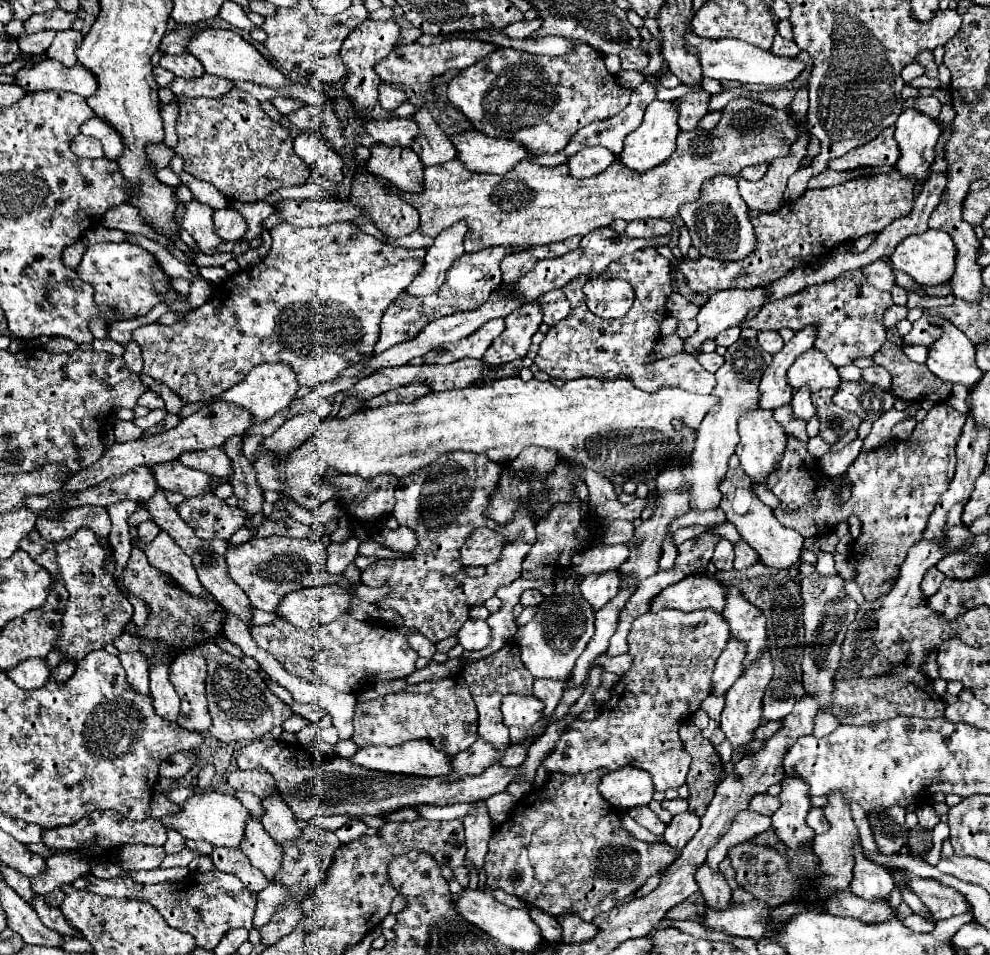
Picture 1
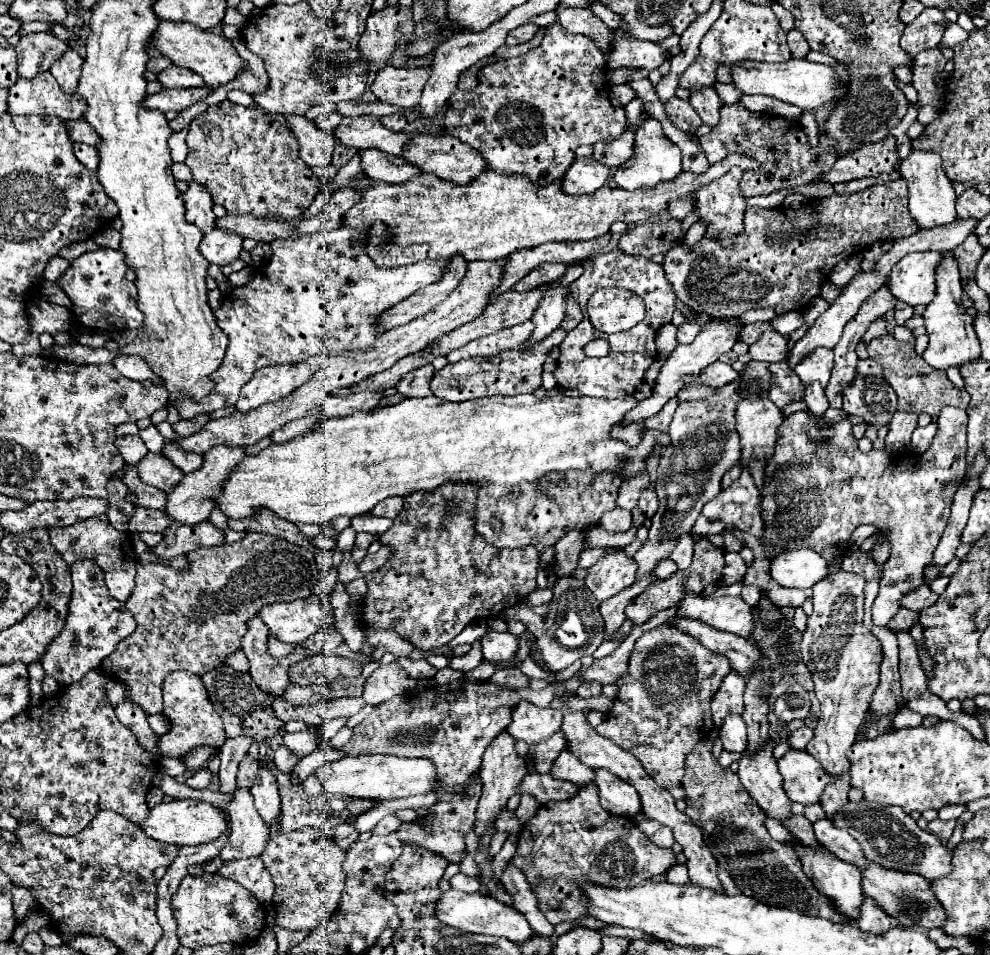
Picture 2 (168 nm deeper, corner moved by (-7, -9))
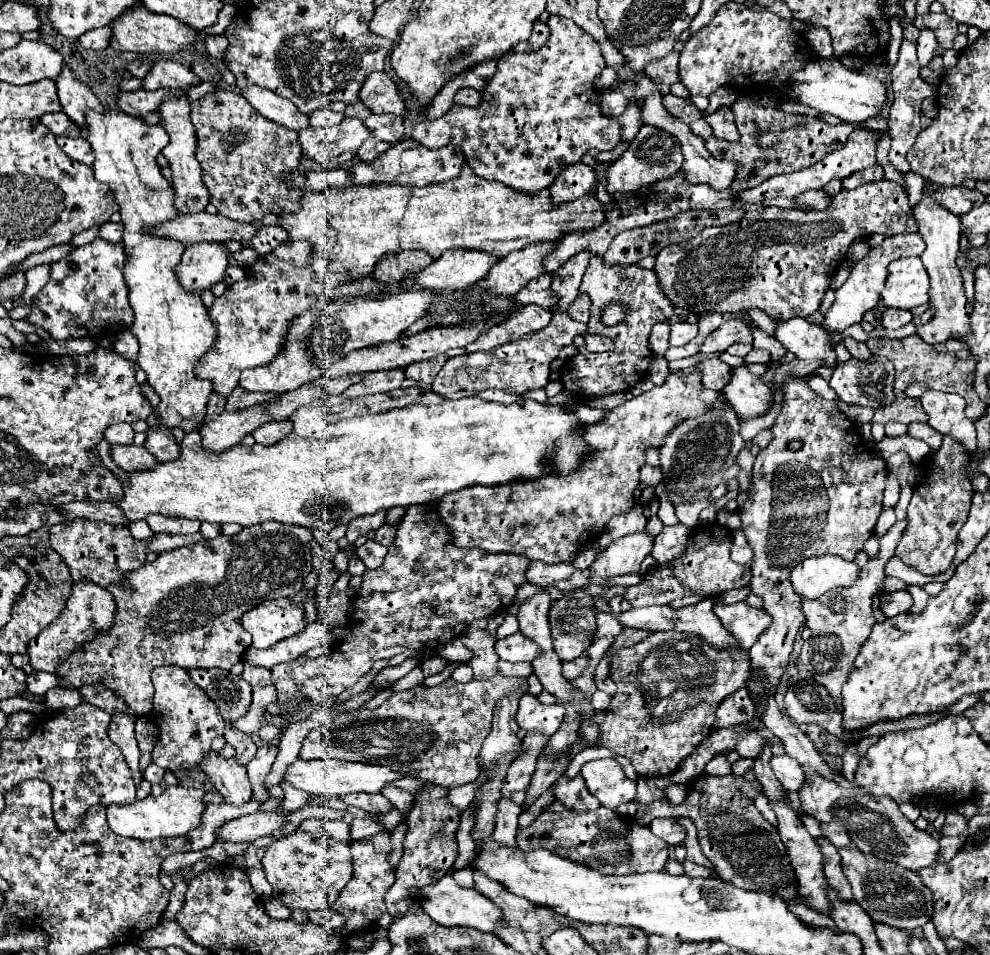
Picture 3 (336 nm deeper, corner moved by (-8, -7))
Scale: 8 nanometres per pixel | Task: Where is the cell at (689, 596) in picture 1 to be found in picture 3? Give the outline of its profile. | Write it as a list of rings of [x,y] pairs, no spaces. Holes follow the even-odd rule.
[[[719,602],[717,606],[713,606],[713,612],[717,614],[717,618],[721,618],[723,626],[741,642],[745,650],[749,650],[759,638],[759,634],[771,624],[771,616],[765,610],[751,608],[745,602]]]

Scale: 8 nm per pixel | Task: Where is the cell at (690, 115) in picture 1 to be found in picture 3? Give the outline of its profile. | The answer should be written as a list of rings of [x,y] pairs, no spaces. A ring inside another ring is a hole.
[[[665,94],[665,96],[663,96],[663,106],[667,108],[667,112],[669,112],[671,116],[675,116],[677,120],[681,120],[681,122],[685,122],[685,124],[691,124],[691,122],[703,118],[703,112],[697,110],[695,104],[689,102],[687,98],[677,98],[677,96],[673,96],[673,94]]]

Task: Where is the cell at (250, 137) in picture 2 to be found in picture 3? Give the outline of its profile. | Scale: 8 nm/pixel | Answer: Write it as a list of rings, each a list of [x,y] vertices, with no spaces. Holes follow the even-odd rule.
[[[217,88],[205,98],[193,102],[191,122],[197,132],[197,160],[203,168],[203,180],[211,192],[211,204],[219,210],[219,214],[253,224],[267,214],[291,214],[301,208],[301,196],[305,192],[285,186],[285,174],[293,174],[293,170],[299,172],[301,146],[297,142],[297,132],[261,118],[261,114],[257,114],[257,110],[253,110],[243,96],[225,88]]]

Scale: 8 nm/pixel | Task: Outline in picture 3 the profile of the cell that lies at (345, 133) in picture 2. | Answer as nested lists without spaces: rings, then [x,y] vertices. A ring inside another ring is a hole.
[[[345,118],[339,126],[333,126],[333,128],[301,130],[299,142],[307,156],[317,160],[319,164],[325,164],[347,150],[357,150],[369,136],[373,136],[373,132],[365,128],[363,120]]]

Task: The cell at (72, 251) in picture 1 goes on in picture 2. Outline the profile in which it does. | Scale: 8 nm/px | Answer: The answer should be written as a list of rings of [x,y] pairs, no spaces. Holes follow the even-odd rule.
[[[54,256],[48,264],[46,264],[46,268],[44,268],[44,272],[42,272],[42,278],[44,280],[50,280],[50,282],[56,282],[58,278],[60,278],[60,272],[64,272],[64,268],[68,268],[68,260],[64,260],[64,258],[60,258],[60,256]]]

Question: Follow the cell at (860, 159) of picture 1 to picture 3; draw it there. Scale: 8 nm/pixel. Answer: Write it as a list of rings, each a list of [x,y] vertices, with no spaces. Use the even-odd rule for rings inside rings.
[[[855,128],[853,134],[849,134],[849,142],[841,148],[841,150],[835,150],[833,154],[829,154],[825,160],[801,170],[801,172],[793,172],[793,174],[787,174],[787,176],[777,176],[777,178],[769,178],[765,180],[763,184],[755,186],[755,188],[749,188],[745,192],[739,194],[739,198],[743,202],[761,202],[761,200],[769,200],[769,198],[775,198],[775,196],[787,196],[787,198],[795,198],[811,188],[815,190],[821,190],[827,182],[831,180],[843,180],[859,170],[865,170],[865,168],[873,168],[877,164],[875,160],[875,152],[877,152],[877,142],[881,140],[881,134],[875,132],[875,130],[863,130],[863,128]]]

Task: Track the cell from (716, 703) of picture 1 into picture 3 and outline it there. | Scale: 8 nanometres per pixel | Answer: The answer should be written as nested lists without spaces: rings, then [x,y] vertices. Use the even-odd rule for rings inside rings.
[[[745,730],[745,734],[741,734],[741,744],[737,744],[737,754],[739,756],[747,756],[747,758],[755,758],[761,754],[763,748],[763,736],[759,730]]]

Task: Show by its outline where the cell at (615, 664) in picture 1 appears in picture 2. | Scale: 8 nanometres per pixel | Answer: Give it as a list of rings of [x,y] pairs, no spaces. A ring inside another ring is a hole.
[[[672,606],[672,608],[668,608],[668,610],[658,612],[658,614],[652,616],[648,622],[644,622],[644,624],[640,624],[640,626],[634,626],[632,632],[628,634],[628,638],[620,644],[620,648],[616,648],[610,656],[596,660],[592,666],[582,668],[582,670],[580,670],[580,680],[584,680],[584,682],[586,682],[586,680],[588,680],[588,682],[598,680],[600,684],[612,684],[614,680],[618,680],[618,678],[624,674],[624,670],[628,668],[628,656],[630,656],[632,646],[636,644],[636,640],[638,640],[644,632],[648,632],[648,630],[652,630],[652,628],[664,624],[666,620],[674,618],[676,612],[678,612],[678,606]]]

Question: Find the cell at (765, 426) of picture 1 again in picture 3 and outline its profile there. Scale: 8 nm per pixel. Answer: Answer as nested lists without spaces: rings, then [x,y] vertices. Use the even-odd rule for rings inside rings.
[[[745,366],[733,368],[733,378],[723,388],[723,394],[731,402],[741,422],[765,416],[773,396],[773,392]]]

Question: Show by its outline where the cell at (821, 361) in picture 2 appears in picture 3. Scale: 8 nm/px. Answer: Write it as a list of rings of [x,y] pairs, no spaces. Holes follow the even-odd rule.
[[[805,318],[777,322],[775,338],[789,352],[793,352],[797,360],[821,360],[823,366],[831,370],[837,366],[837,356],[827,332],[821,326],[807,322]]]

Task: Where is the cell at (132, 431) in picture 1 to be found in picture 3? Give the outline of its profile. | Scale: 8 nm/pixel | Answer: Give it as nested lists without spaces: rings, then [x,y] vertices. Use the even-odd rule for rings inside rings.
[[[113,424],[109,426],[109,430],[105,430],[105,440],[111,444],[111,446],[127,446],[127,444],[133,444],[133,428],[131,424]]]

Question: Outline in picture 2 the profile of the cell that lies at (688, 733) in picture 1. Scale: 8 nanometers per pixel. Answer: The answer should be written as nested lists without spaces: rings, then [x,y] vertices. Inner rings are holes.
[[[698,746],[694,748],[690,754],[688,754],[688,760],[686,760],[686,774],[684,774],[684,792],[686,792],[686,798],[684,802],[688,804],[686,806],[686,816],[702,828],[702,836],[704,836],[704,842],[708,844],[712,856],[716,858],[718,866],[724,868],[730,878],[734,880],[734,884],[748,896],[756,898],[756,900],[764,900],[764,904],[772,904],[772,906],[782,906],[782,908],[796,908],[798,912],[804,912],[806,916],[818,916],[818,918],[826,918],[826,920],[832,920],[832,922],[844,922],[844,924],[850,924],[848,920],[844,920],[844,916],[840,916],[838,912],[832,912],[832,906],[828,904],[828,900],[824,900],[824,896],[820,896],[820,892],[816,892],[812,880],[802,872],[802,864],[800,864],[800,858],[796,854],[796,850],[792,848],[792,844],[788,842],[778,842],[778,840],[772,840],[768,836],[768,830],[764,826],[764,812],[760,812],[760,806],[752,800],[752,796],[748,796],[746,788],[740,784],[738,776],[728,770],[728,768],[722,768],[710,750],[706,750],[706,746]]]

